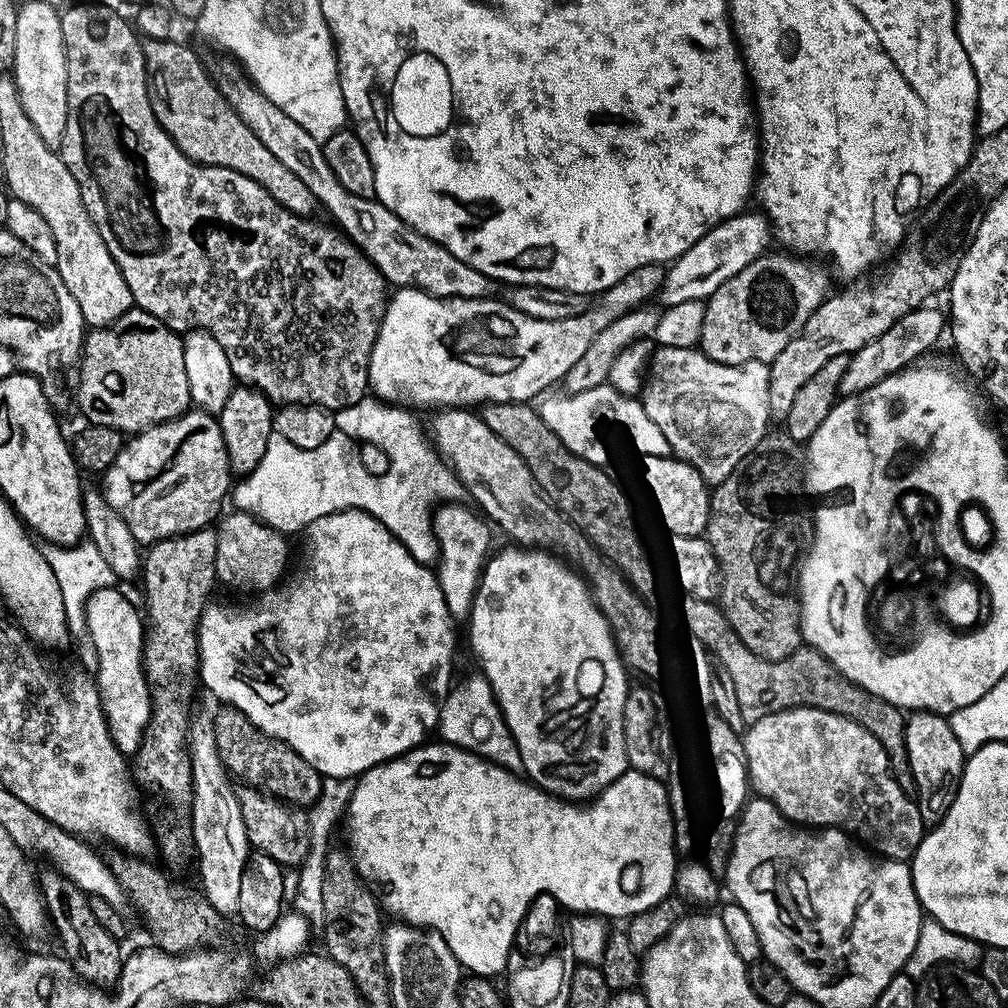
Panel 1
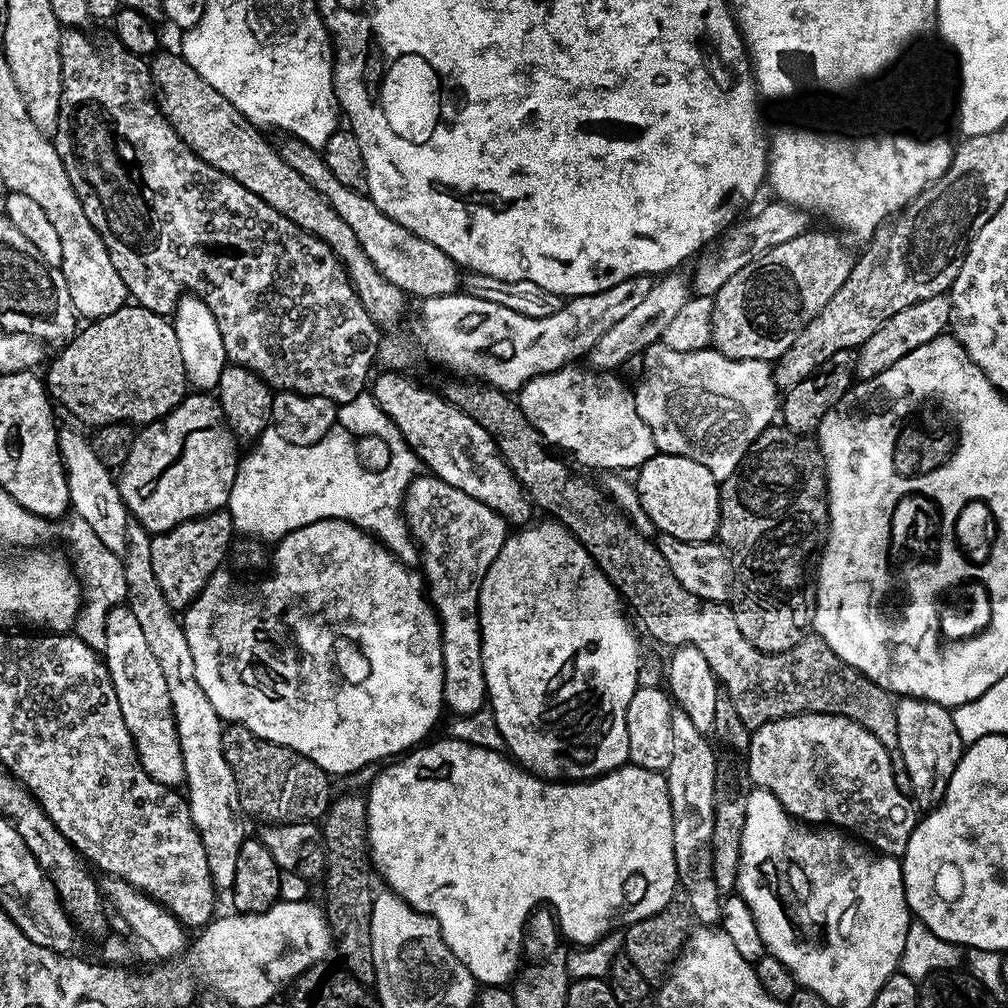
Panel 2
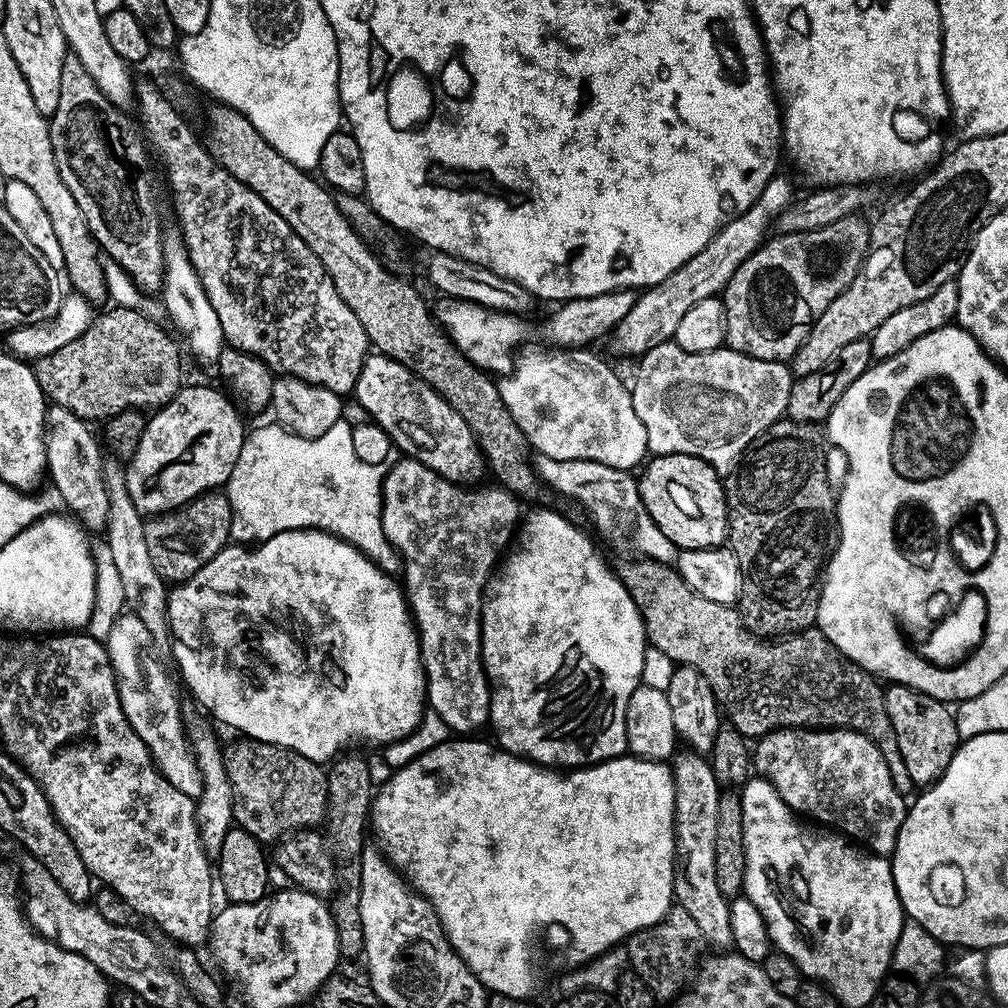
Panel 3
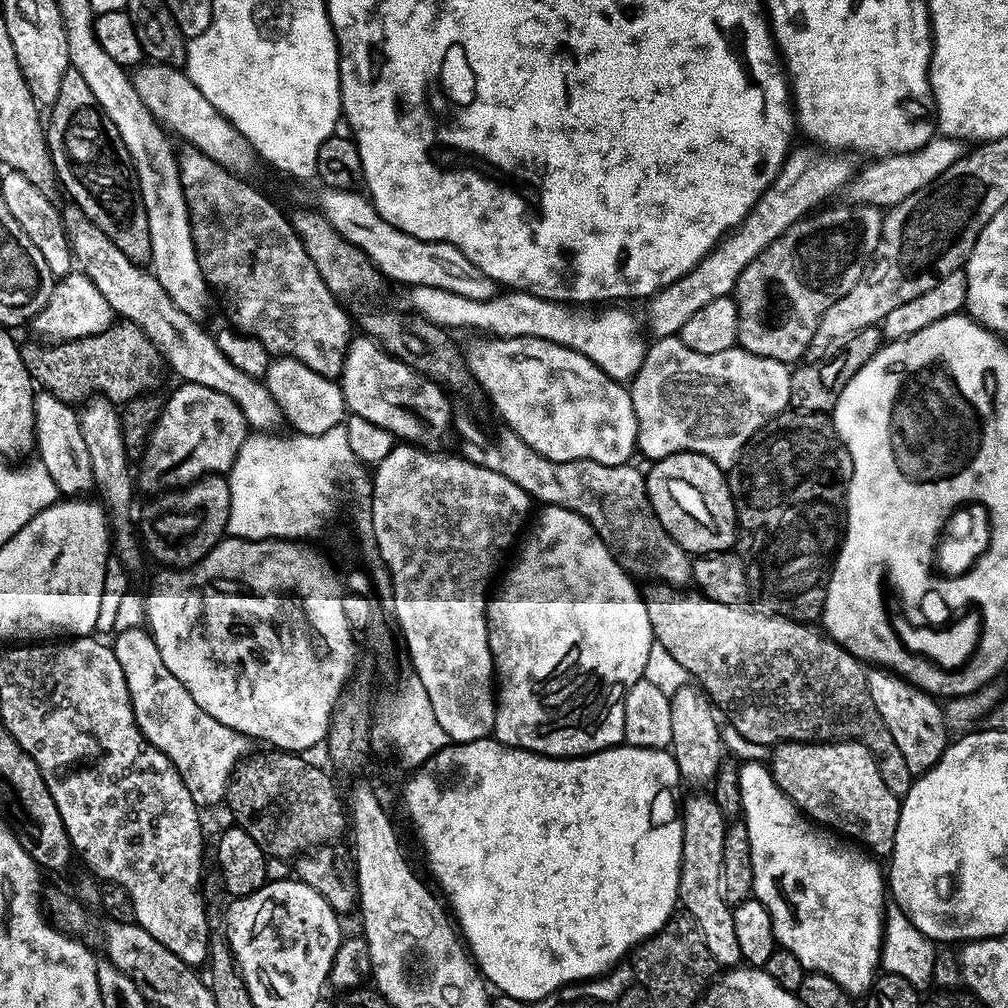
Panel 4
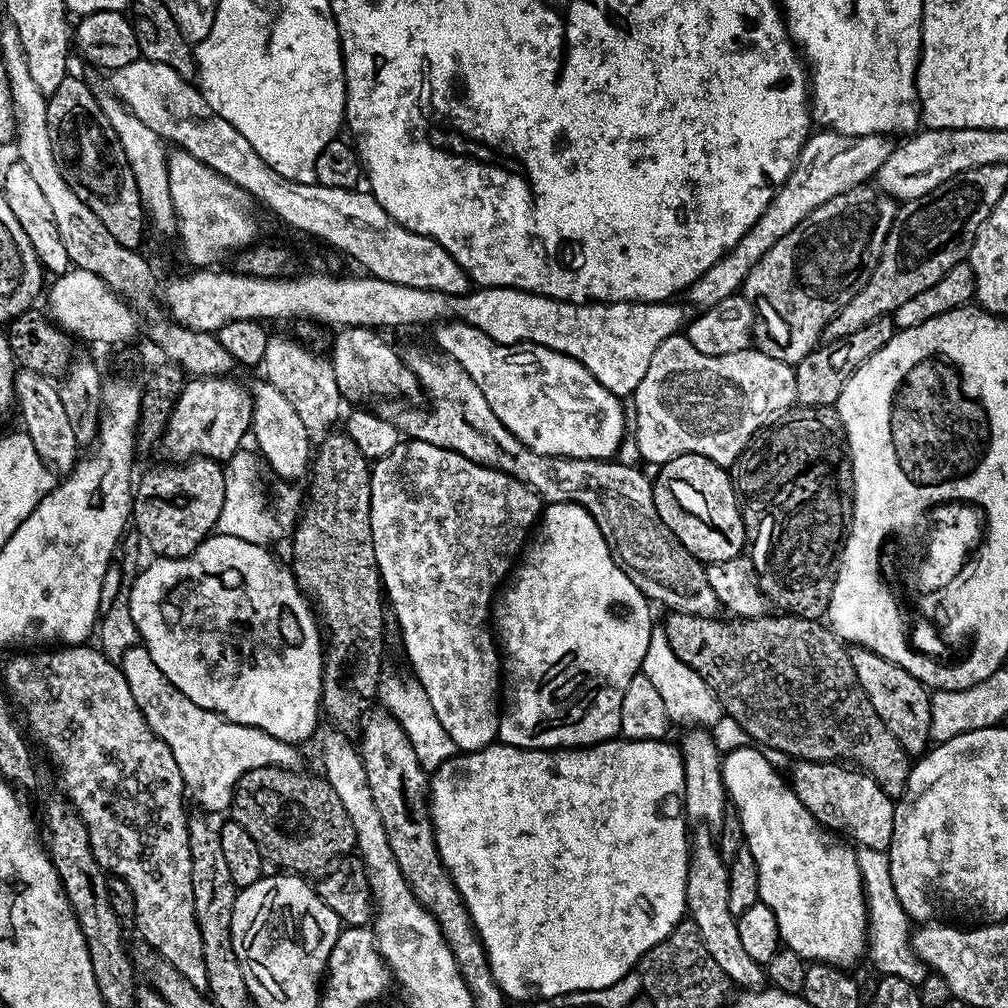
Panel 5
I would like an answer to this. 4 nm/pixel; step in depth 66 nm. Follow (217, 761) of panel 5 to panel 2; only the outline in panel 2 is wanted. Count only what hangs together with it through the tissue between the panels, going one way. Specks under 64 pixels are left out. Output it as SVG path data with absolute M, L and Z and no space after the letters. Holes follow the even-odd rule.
M127 606L112 608L106 618L106 646L102 649L102 659L108 665L108 674L112 679L114 694L118 696L118 706L126 724L126 730L132 735L136 752L140 756L140 765L159 784L179 789L184 784L184 767L180 743L176 733L176 719L172 713L170 694L166 690L166 678L158 658L142 634L142 626L136 615Z

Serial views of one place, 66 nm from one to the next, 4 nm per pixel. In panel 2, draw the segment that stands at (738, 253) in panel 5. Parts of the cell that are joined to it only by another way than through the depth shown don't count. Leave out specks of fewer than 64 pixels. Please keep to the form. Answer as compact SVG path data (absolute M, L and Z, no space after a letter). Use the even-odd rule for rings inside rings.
M673 270L661 275L653 283L650 294L646 294L646 299L637 306L630 314L624 317L615 326L610 326L598 342L588 351L586 360L592 364L593 369L601 372L612 372L613 370L623 369L624 364L634 356L640 356L652 344L661 343L666 326L686 306L690 298L690 280L687 275L679 276L679 271Z

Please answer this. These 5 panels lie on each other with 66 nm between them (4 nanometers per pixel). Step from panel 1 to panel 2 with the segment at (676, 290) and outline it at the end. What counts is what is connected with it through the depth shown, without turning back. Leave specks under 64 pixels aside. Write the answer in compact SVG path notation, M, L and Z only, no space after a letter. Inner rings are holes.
M771 203L765 208L758 209L749 220L741 219L739 222L733 223L727 235L719 241L720 249L713 256L706 257L697 266L696 273L691 273L690 284L695 295L715 296L726 282L726 278L730 278L730 274L738 274L738 270L742 270L742 266L754 262L754 258L766 254L766 250L774 250L774 246L782 246L782 242L790 242L790 238L798 238L803 232L809 231L809 213L789 204Z

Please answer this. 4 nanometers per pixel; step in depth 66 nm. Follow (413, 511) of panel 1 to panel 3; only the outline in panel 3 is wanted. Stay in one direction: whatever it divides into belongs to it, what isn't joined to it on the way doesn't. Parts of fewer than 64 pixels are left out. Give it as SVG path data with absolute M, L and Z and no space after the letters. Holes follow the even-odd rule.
M349 404L343 407L343 418L318 438L296 436L275 422L245 435L242 454L226 485L232 504L233 541L252 546L286 530L316 528L354 545L384 572L391 573L392 564L401 563L400 553L393 550L382 526L386 468L358 458L352 430L367 416L360 404ZM387 552L389 561L384 557Z

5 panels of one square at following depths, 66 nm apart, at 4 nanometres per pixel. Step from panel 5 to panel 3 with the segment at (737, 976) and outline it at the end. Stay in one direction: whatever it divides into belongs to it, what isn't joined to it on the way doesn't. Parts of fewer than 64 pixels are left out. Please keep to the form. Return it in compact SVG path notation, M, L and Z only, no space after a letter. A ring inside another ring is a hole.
M691 750L677 751L670 761L672 777L674 778L674 794L676 795L676 877L672 880L672 894L675 903L685 908L698 922L698 930L702 930L705 941L712 944L713 949L728 950L732 948L730 934L730 900L719 892L717 884L716 843L722 839L720 832L720 794L722 787L715 780L711 763L701 753Z

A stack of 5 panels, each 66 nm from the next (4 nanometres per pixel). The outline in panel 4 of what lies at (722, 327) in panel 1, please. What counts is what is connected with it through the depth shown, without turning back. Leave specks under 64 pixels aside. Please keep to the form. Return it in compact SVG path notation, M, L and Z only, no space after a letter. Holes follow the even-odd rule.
M848 204L843 207L830 208L826 212L820 210L798 221L770 247L762 250L762 254L758 254L758 258L754 258L746 270L742 270L734 293L738 310L739 347L750 354L774 358L787 365L799 361L808 351L808 343L810 338L814 338L814 330L818 330L822 314L826 314L826 310L830 310L838 298L850 294L850 290L858 286L876 256L884 218L881 209L872 208L869 204Z

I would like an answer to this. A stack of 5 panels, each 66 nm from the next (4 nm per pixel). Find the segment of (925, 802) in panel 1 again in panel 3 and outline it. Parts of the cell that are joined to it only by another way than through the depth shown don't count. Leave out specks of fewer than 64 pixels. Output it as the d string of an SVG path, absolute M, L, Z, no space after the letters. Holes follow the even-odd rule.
M888 684L884 688L884 702L886 714L890 714L890 726L894 726L894 738L898 738L898 750L902 750L902 762L906 762L913 785L930 786L946 766L950 766L950 758L954 758L961 743L953 709L943 700L901 684Z

